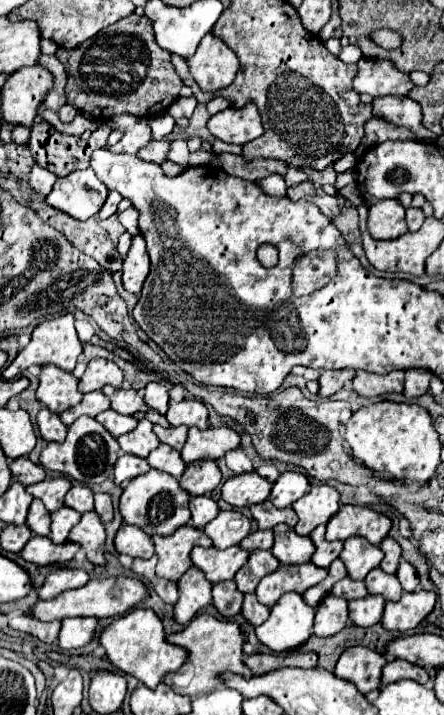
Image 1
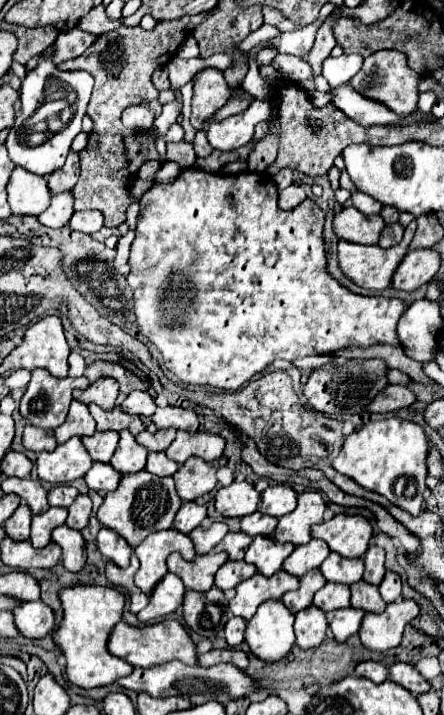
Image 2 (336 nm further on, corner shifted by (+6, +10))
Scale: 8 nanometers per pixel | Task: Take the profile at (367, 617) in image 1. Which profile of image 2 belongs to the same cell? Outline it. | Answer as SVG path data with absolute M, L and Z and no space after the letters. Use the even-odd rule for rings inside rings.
M343 608L343 610L333 610L327 614L327 624L335 636L337 642L345 642L349 636L359 632L361 620L363 620L363 612L359 610L351 610L351 608Z

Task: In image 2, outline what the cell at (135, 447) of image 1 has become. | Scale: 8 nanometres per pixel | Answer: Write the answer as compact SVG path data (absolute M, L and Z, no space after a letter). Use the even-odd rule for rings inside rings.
M123 430L119 446L109 464L121 474L133 474L133 472L139 472L145 468L147 454L149 452L143 450L143 446L139 446L135 442L135 438L131 438L131 434L127 434L127 430Z

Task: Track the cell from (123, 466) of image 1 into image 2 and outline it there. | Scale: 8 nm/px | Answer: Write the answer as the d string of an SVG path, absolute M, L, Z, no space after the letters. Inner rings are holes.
M93 464L91 470L83 476L87 486L99 494L107 494L107 492L113 492L117 486L119 486L119 480L121 480L121 474L117 470L111 470L109 464Z

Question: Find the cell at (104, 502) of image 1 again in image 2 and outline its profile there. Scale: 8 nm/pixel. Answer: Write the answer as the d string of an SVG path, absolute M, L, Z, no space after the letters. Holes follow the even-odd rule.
M79 494L75 498L75 502L67 508L69 510L69 516L67 516L67 526L73 528L73 530L83 530L89 522L89 514L91 514L91 500L83 494Z

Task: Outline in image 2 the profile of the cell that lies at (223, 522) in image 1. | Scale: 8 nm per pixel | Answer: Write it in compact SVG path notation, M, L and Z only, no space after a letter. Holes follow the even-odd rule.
M205 522L203 526L195 528L189 534L189 538L191 538L197 554L209 554L227 532L229 532L227 524L223 524L223 522Z

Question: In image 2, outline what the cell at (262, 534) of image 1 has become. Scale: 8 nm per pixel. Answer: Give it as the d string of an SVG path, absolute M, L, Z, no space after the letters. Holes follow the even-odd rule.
M229 532L219 542L219 546L215 546L215 552L225 552L229 556L229 560L243 560L243 554L251 542L253 542L253 538L243 532Z

